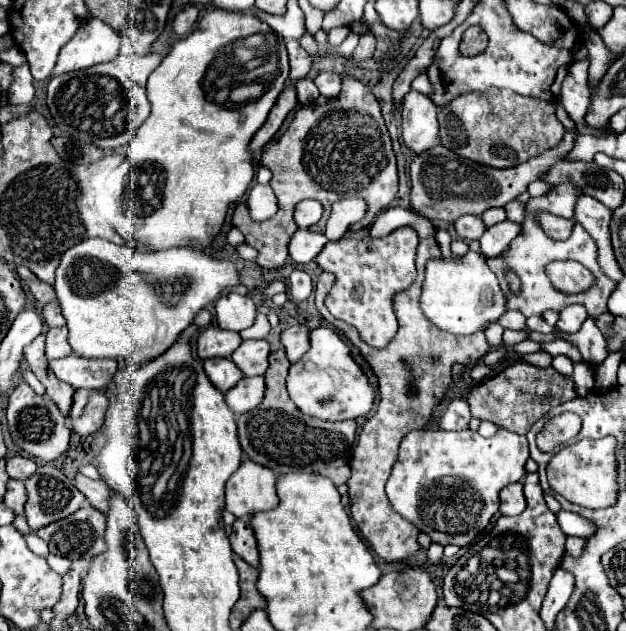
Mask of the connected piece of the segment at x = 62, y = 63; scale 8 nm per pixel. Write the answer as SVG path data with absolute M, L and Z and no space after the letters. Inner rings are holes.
M90 18L78 28L78 34L60 50L54 74L90 68L110 62L120 52L120 36L114 28L98 18Z

